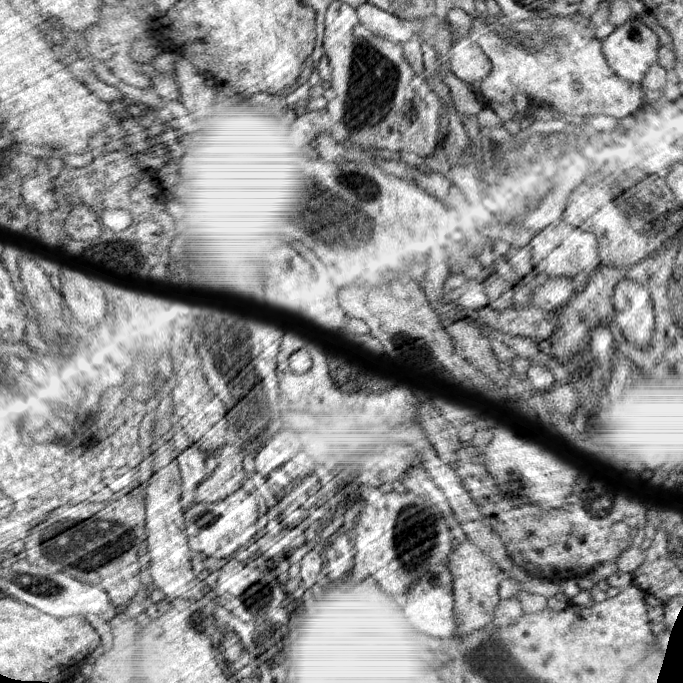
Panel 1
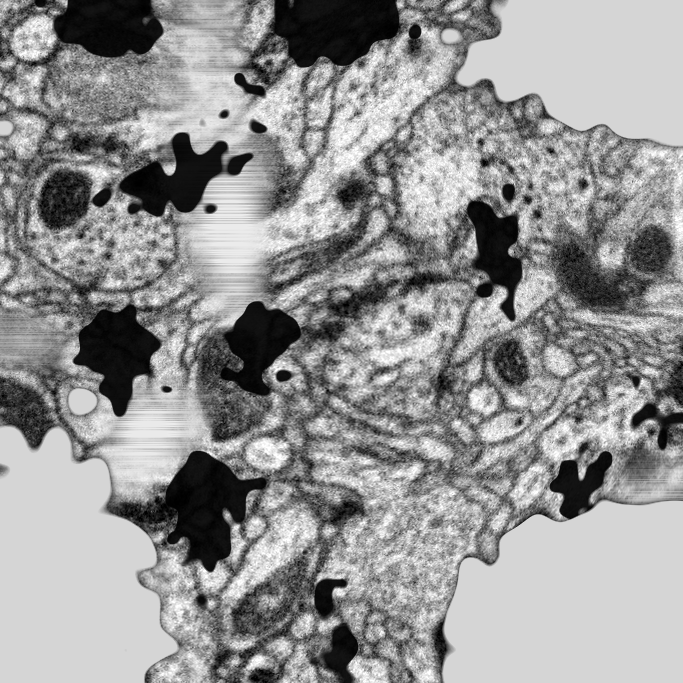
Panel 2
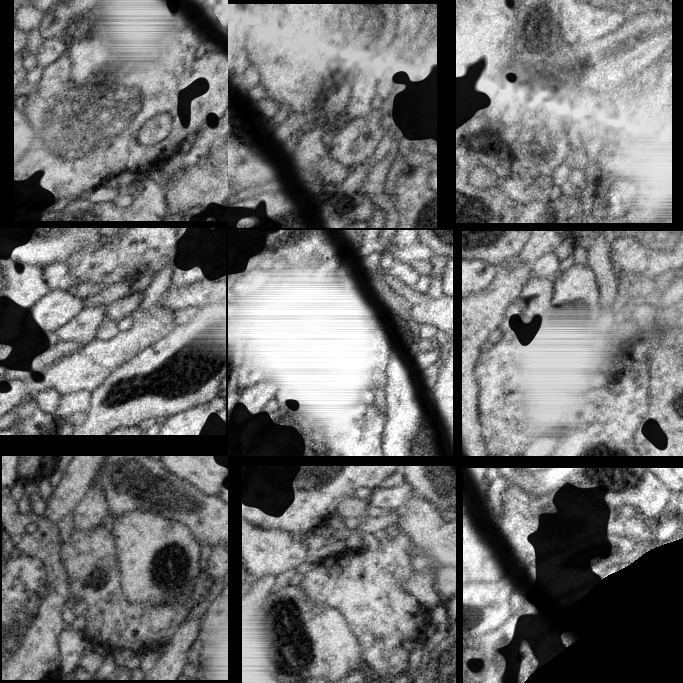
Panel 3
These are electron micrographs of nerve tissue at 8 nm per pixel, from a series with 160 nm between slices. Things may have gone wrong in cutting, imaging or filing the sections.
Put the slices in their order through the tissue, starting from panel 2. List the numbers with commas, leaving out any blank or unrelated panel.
2, 3, 1

